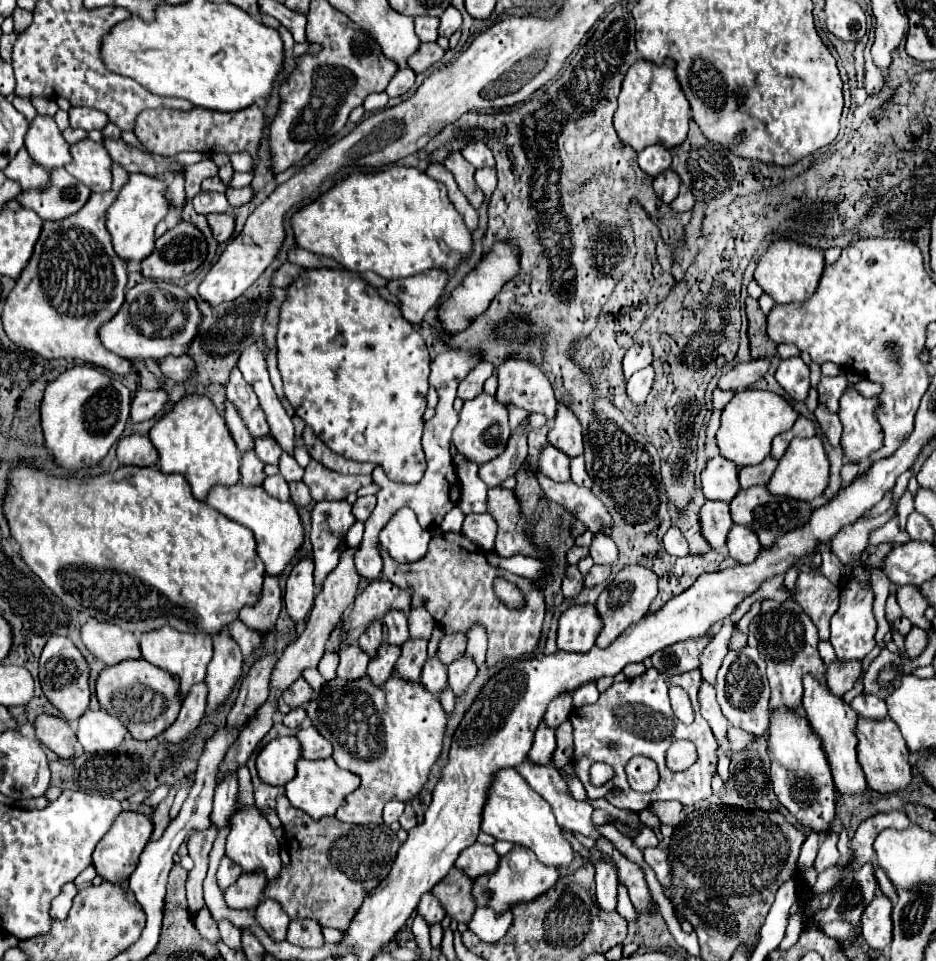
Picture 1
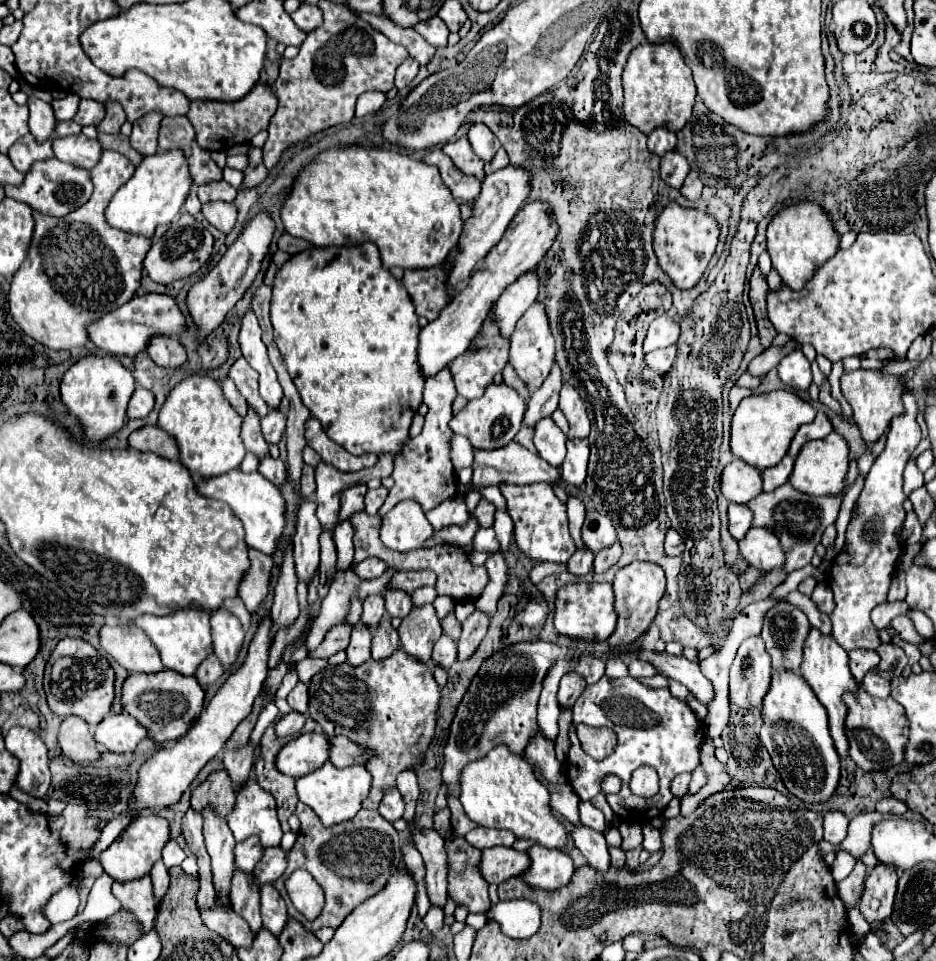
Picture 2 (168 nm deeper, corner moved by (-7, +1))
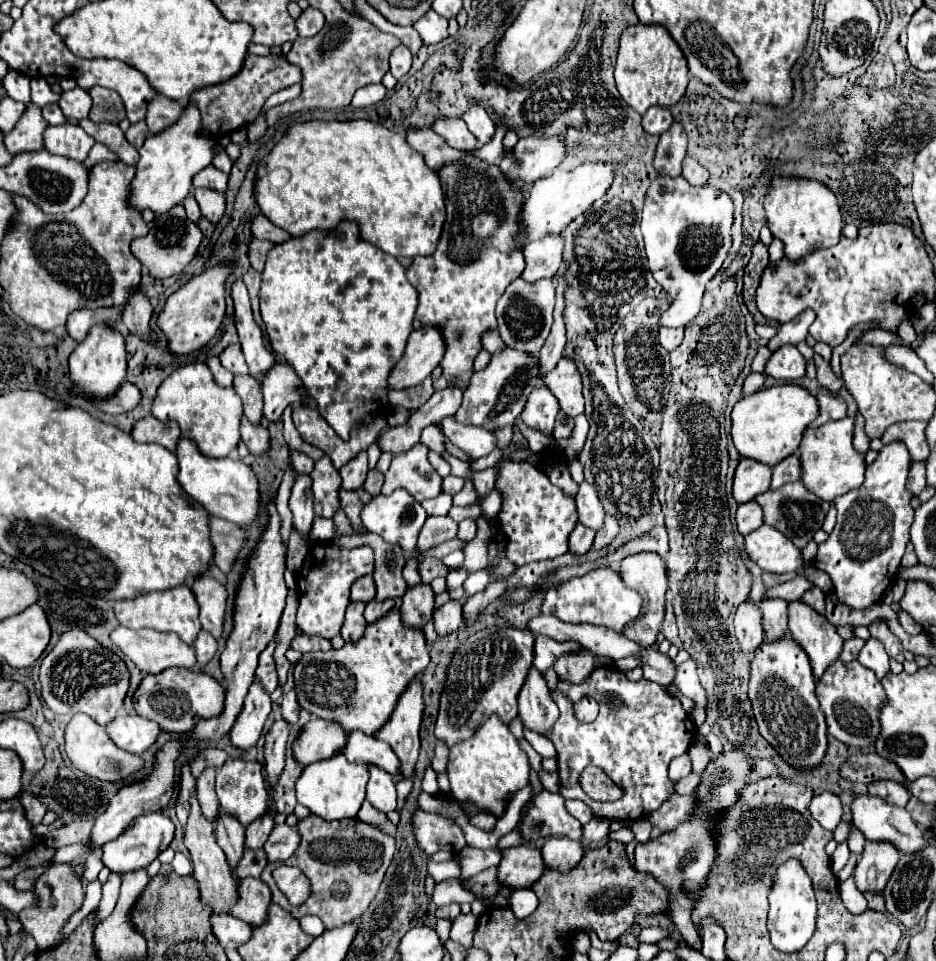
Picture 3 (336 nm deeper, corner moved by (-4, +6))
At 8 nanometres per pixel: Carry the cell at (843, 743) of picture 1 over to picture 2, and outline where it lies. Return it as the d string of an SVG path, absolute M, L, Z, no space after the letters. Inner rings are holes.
M812 629L808 639L806 639L806 647L804 647L804 661L800 665L800 675L806 679L806 683L812 687L812 691L816 693L818 701L826 707L828 711L828 721L830 721L830 735L834 739L836 751L840 757L848 757L848 737L844 731L844 723L846 723L846 703L844 703L844 695L852 693L856 695L858 691L858 683L852 679L850 671L848 671L848 655L846 651L836 645L834 637L828 635L824 637L818 629Z

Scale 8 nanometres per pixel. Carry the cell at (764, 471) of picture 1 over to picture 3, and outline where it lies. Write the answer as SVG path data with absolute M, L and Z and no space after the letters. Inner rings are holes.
M793 454L793 456L781 460L777 466L773 466L773 482L771 482L773 490L781 488L783 484L797 482L797 480L801 480L801 460L799 460L799 454Z

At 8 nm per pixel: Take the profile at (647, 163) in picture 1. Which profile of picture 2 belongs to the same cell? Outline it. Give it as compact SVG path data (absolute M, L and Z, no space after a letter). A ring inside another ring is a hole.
M654 129L650 135L648 135L648 149L662 157L666 155L668 151L674 151L676 149L676 135L668 129Z

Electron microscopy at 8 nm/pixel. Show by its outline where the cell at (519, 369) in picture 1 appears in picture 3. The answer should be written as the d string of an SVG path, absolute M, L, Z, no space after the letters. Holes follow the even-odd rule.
M517 278L505 290L505 294L497 302L497 330L507 346L513 346L523 352L539 354L545 338L549 336L553 324L553 306L555 306L555 282L551 278L537 280L533 284Z

